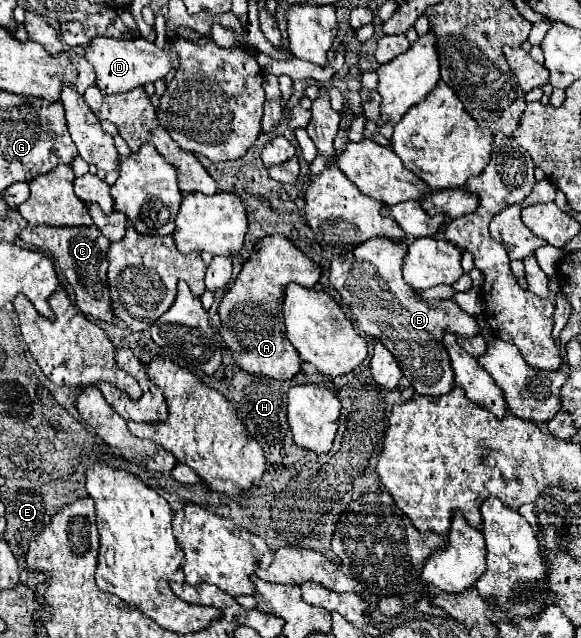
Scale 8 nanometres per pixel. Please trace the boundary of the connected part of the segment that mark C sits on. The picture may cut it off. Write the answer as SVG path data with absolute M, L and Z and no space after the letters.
M30 224L20 232L20 238L28 246L36 246L38 250L44 250L62 270L70 286L74 288L76 296L76 306L80 312L90 314L98 320L112 322L114 314L110 310L110 292L108 292L108 282L106 282L106 270L108 262L106 252L110 246L110 240L98 232L98 228L86 226L86 228L30 228Z

